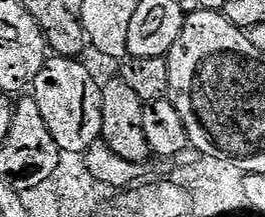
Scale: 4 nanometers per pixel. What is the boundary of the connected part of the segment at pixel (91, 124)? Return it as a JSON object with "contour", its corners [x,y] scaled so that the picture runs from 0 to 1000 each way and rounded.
{"contour":[[[200,258],[174,281],[125,378],[117,447],[147,479],[147,516],[162,516],[162,553],[177,553],[192,627],[208,627],[208,664],[332,691],[370,668],[389,571],[381,401],[306,276]]]}

